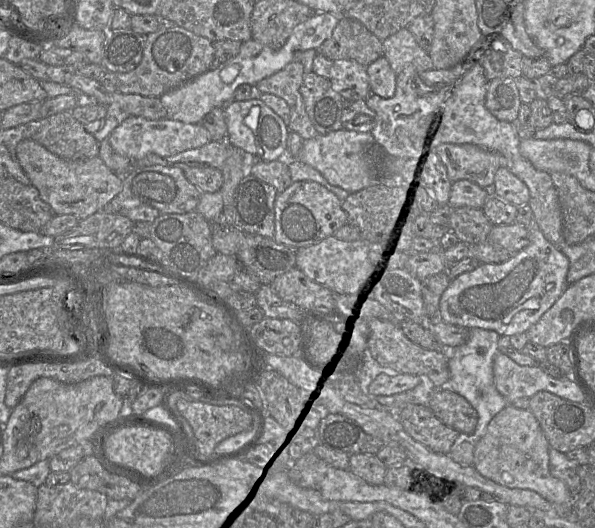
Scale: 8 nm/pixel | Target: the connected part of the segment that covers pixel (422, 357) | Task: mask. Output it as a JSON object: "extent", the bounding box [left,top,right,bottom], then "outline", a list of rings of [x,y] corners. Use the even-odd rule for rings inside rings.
{"extent":[368,321,449,388],"outline":[[[373,321],[369,327],[368,347],[372,358],[383,368],[383,372],[417,375],[427,378],[438,388],[444,388],[449,381],[449,351],[433,351],[412,343],[403,334],[399,324],[388,321]]]}

